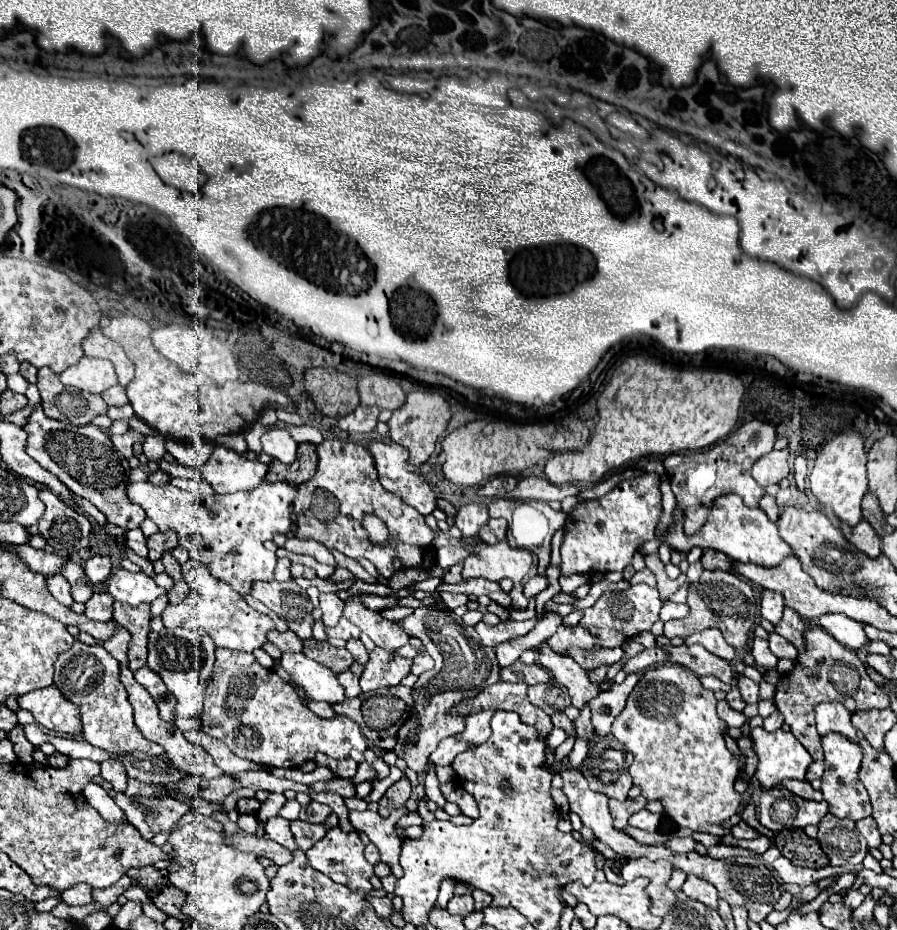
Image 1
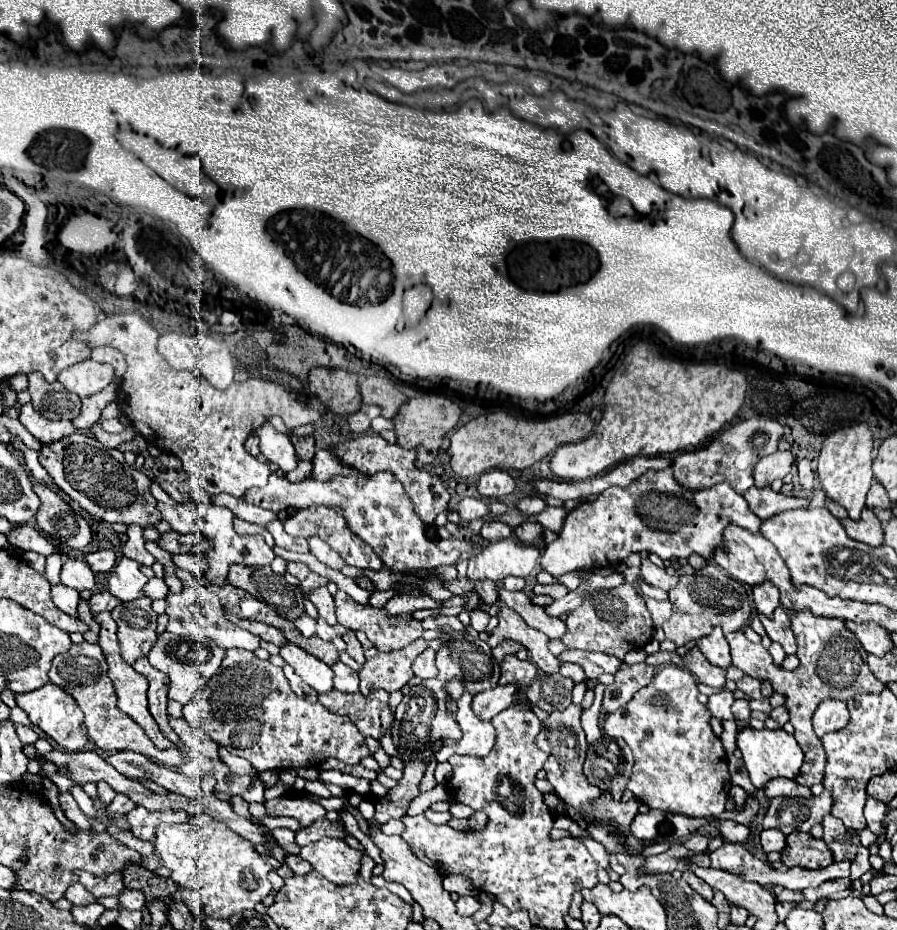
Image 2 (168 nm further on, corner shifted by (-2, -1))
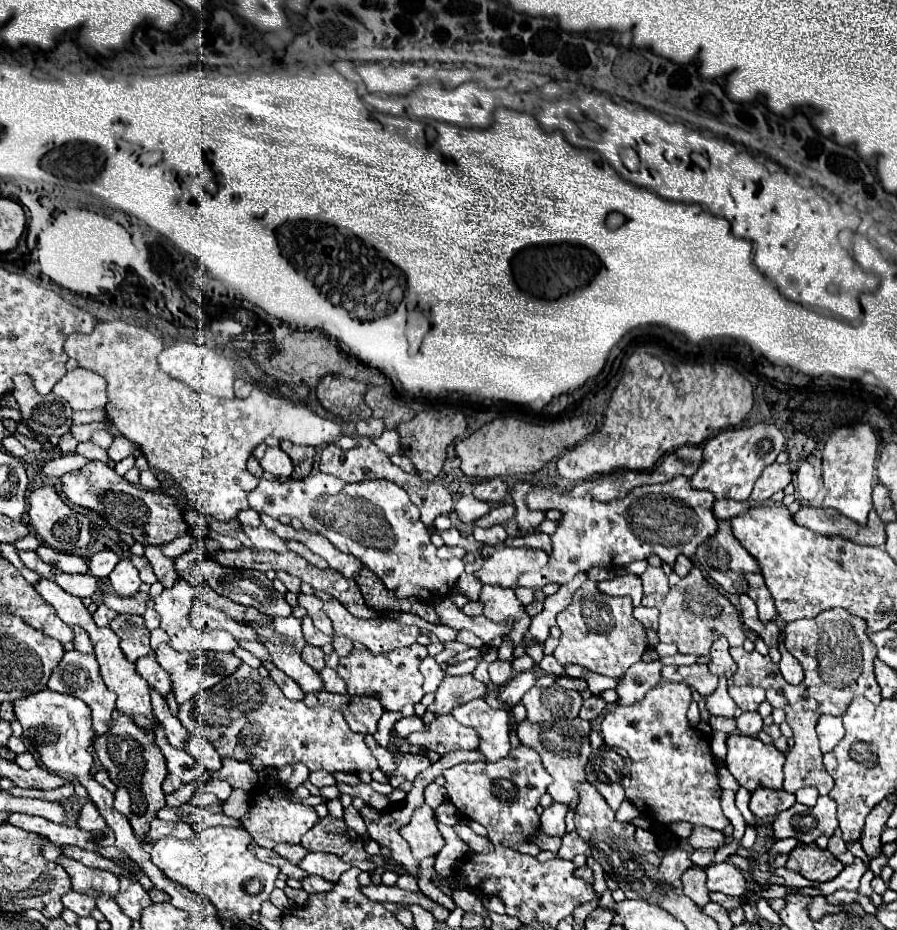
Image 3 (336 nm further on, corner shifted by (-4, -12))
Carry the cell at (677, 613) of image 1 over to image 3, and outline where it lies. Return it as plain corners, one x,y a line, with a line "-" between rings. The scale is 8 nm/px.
640,605
640,607
634,609
634,617
636,617
646,629
656,629
660,611
658,611
658,609
648,609
648,607
642,607
642,605

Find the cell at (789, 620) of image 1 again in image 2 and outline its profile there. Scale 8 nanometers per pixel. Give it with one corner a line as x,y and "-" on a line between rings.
778,606
774,610
772,618
766,618
760,612
758,612
758,618
760,618
762,626
766,628
766,634
770,636
772,642
778,642
786,654
796,654
796,642
794,642
792,630
790,630
790,618
782,606

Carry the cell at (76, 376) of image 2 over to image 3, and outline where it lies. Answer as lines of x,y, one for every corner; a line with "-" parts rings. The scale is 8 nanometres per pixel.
74,369
68,371
56,385
54,393
70,403
74,411
78,409
98,409
106,405
108,383
102,375
92,373
88,369

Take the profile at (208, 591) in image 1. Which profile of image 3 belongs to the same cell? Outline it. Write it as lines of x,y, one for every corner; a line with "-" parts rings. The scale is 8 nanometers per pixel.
178,579
172,589
164,589
158,597
154,597
154,609
160,613
160,627
168,633
172,649
176,651
234,651
238,649
238,641
228,631
210,631
210,629
194,629
190,625
190,611
192,611
194,593
192,587

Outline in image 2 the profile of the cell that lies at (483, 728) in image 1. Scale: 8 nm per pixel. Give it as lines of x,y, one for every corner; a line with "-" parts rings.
506,684
506,686
496,686
492,690
484,690
476,694
472,702
474,712
478,714
478,718
492,720
496,714
506,710
514,702
516,690
518,690
516,684

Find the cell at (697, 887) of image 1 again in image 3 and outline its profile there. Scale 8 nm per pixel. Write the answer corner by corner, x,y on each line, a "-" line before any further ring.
692,867
682,875
682,885
684,885
684,893
698,905
704,907
710,899
708,899
708,887
706,887
706,871
700,867

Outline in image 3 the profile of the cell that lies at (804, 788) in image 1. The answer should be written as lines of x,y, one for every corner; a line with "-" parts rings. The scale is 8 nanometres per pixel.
760,787
752,793
752,799
750,799
750,809
756,817
770,817
770,815
776,815
788,807
792,807
796,803
796,797
792,793
786,793
784,789
766,789
766,787

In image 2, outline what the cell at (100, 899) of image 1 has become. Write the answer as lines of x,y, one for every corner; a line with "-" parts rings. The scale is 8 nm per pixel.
76,872
80,882
86,886
86,890
94,896
94,898
102,898
102,896
118,896
124,890
124,882
122,882
122,874
120,872
112,872
106,876
94,876
90,872

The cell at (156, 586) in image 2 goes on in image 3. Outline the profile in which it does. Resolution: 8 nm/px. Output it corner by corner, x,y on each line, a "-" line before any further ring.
136,593
132,597
118,597
118,595
104,595
104,605
114,609
116,613
134,613
134,615
144,615
146,603
152,597
148,593

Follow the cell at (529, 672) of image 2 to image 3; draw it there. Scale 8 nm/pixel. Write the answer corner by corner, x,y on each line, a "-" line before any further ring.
494,661
490,667
490,681
496,685
496,687
504,687
506,681
510,681
514,677
514,671
512,671
512,663
508,661

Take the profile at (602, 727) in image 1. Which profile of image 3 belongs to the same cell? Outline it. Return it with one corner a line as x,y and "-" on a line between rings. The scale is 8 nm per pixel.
636,663
628,669
628,673
620,679
616,693
618,693
618,705
632,705
636,701
642,701
644,693
654,689
660,683
660,669
662,663

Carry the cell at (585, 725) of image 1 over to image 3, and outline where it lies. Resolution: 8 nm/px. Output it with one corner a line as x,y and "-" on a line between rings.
592,695
590,699
586,699
586,701
584,701
584,705
582,705
582,709
580,709
580,717
582,717
582,719
586,719
586,721
592,721
592,719
600,717
604,709
606,709
604,699
602,699
602,697
598,697
598,695

